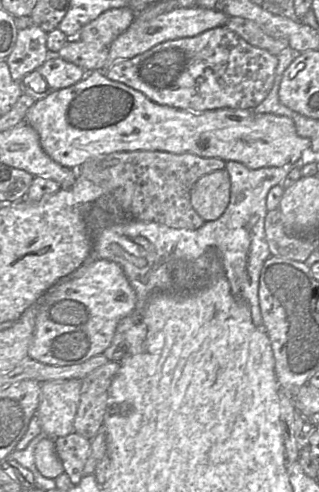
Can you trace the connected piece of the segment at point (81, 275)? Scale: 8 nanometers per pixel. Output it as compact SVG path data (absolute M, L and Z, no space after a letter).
M92 258L59 281L44 297L36 318L28 356L36 361L68 366L81 364L104 353L119 321L136 308L136 292L116 262Z

